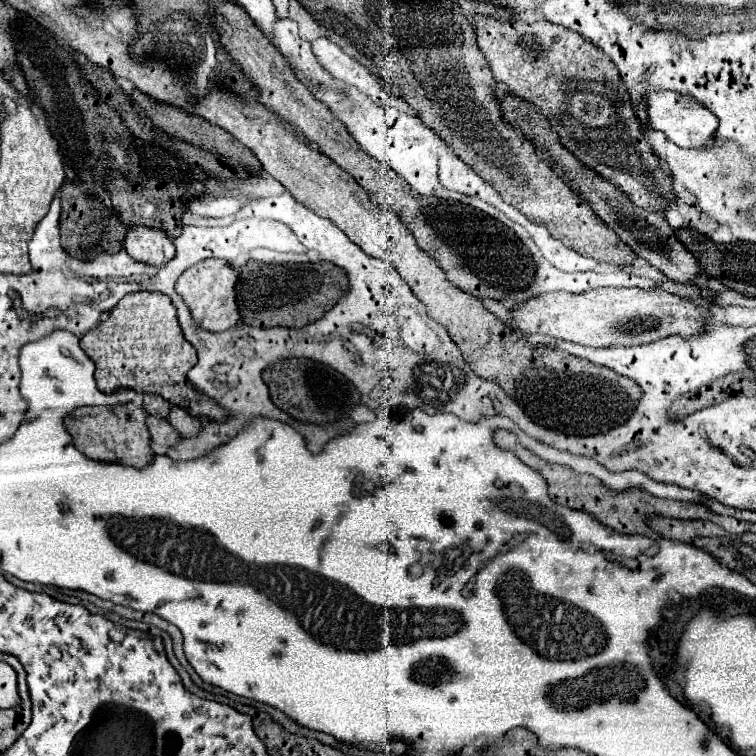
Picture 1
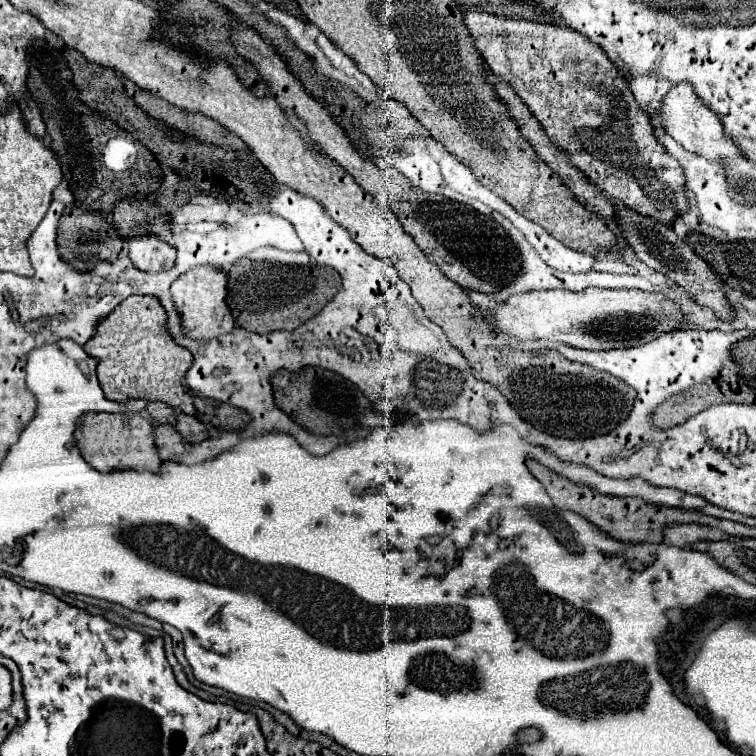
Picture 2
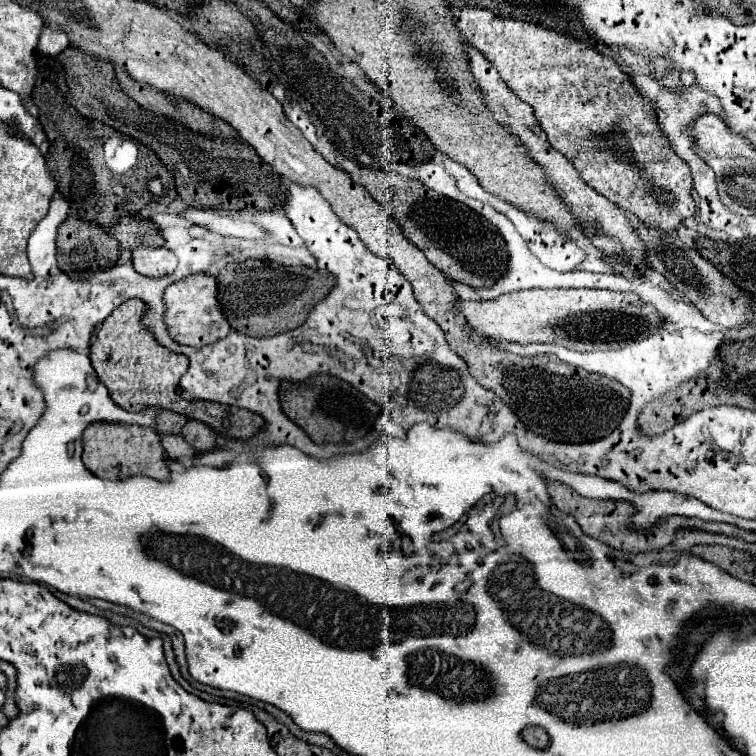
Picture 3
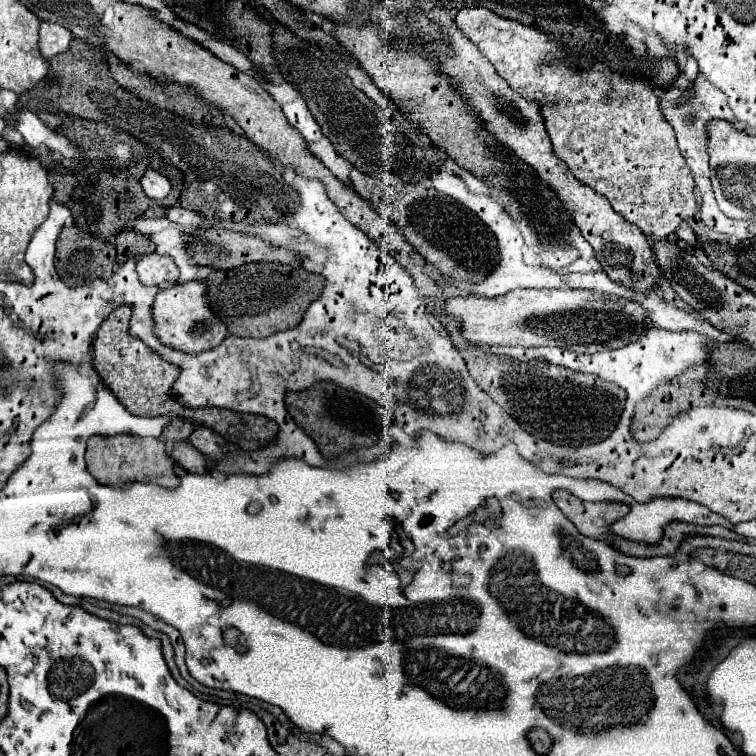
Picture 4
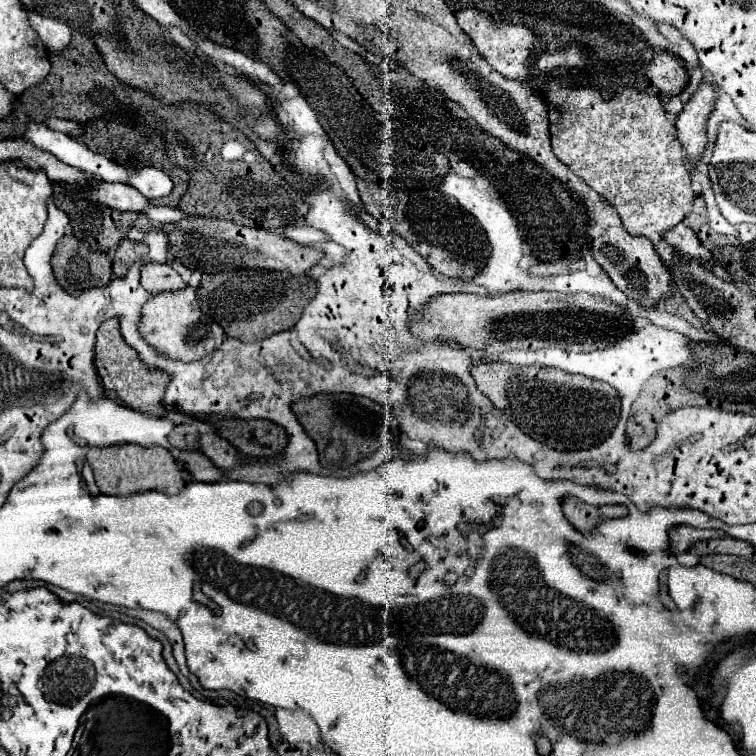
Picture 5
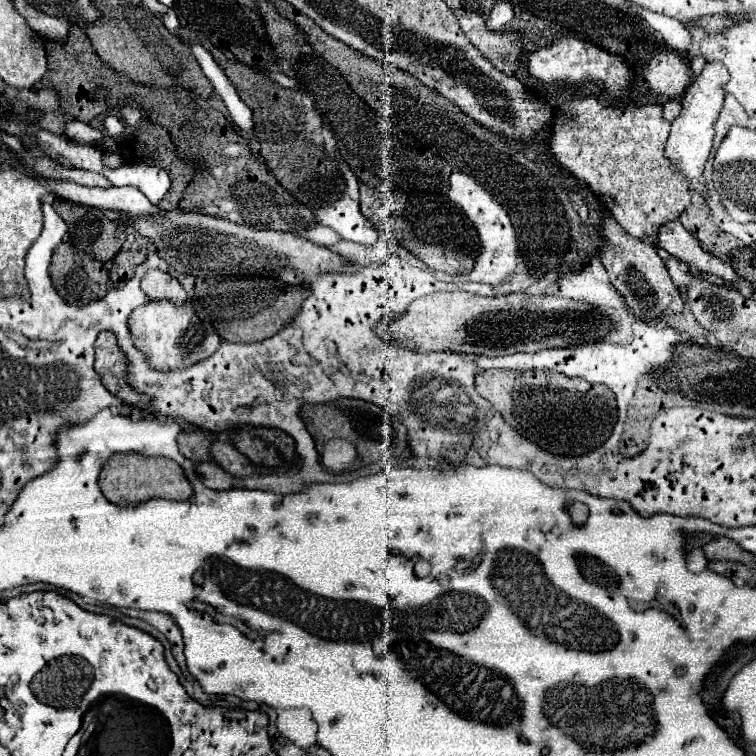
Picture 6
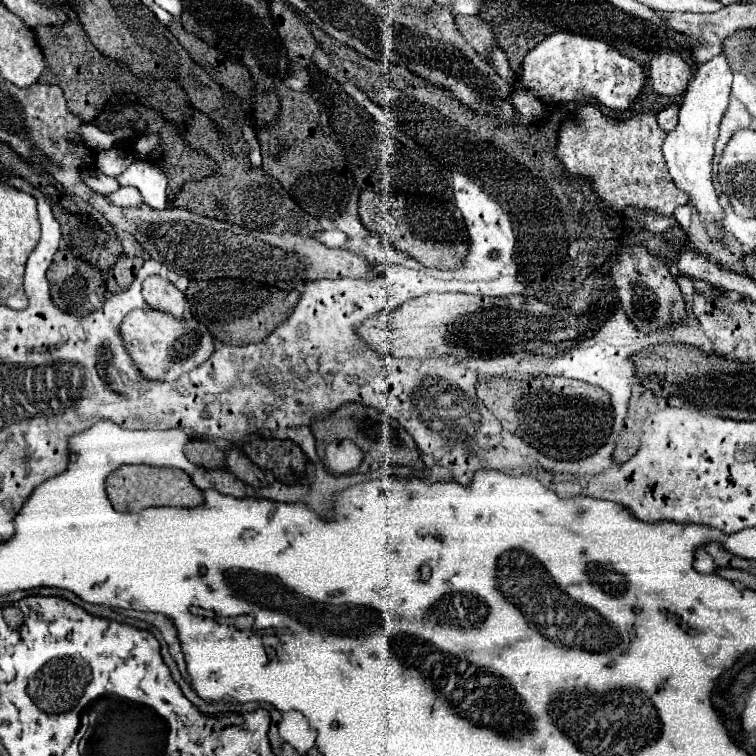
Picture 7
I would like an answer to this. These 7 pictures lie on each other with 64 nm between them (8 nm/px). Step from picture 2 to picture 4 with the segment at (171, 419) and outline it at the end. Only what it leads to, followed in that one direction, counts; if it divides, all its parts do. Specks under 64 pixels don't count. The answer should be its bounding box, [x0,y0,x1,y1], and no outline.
[162,418,194,442]

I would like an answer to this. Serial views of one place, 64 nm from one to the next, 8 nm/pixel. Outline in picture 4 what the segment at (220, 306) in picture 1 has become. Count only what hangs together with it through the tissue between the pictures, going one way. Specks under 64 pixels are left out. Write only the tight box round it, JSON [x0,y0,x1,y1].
[152,282,226,354]

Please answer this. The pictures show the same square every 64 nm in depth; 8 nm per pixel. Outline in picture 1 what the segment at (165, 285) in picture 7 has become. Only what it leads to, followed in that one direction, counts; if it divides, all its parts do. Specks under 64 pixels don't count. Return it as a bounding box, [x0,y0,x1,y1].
[124,226,176,268]

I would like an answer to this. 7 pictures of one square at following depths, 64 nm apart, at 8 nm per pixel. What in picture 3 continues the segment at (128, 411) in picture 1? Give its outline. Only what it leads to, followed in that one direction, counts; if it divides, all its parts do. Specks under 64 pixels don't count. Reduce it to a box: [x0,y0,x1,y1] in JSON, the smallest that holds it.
[84,424,168,480]

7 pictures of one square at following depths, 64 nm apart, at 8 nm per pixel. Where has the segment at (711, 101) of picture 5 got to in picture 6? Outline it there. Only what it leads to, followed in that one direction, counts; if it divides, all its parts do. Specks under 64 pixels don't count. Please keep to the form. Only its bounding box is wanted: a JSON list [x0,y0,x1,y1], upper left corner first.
[666,62,730,198]

